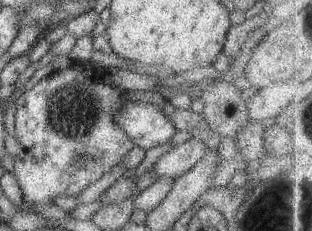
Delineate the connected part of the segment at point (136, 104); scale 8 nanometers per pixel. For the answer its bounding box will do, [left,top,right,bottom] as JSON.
[113,99,177,149]

